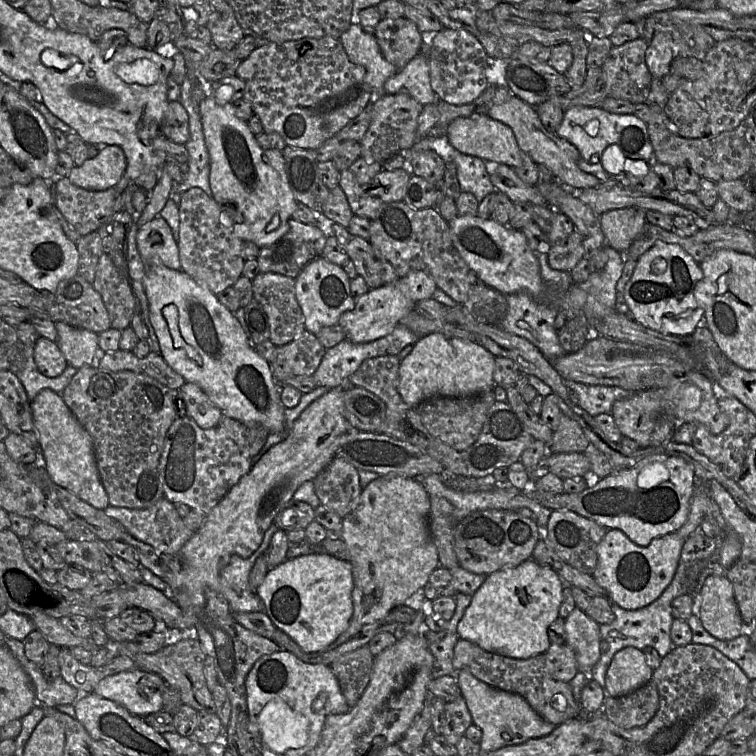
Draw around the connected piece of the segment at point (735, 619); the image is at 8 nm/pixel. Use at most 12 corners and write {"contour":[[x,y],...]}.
{"contour":[[707,576],[699,618],[712,636],[745,632],[733,586]]}

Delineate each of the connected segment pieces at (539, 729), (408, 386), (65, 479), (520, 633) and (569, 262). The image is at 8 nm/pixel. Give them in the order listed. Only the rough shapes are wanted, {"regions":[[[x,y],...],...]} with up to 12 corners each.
{"regions":[[[456,671],[480,752],[549,735],[519,694]],[[440,333],[400,362],[411,407],[492,390],[495,356]],[[62,396],[31,409],[51,479],[93,507],[110,502],[91,435]],[[532,558],[487,575],[461,639],[544,654],[564,584]],[[576,231],[550,247],[549,266],[571,271],[585,257],[583,238]]]}

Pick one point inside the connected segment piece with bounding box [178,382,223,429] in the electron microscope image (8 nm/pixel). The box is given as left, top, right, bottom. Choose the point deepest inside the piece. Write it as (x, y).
(197, 405)

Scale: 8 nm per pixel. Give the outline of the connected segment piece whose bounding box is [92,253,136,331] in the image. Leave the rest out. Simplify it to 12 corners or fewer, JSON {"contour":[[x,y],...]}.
{"contour":[[109,254],[99,258],[92,285],[111,327],[130,326],[136,297]]}

